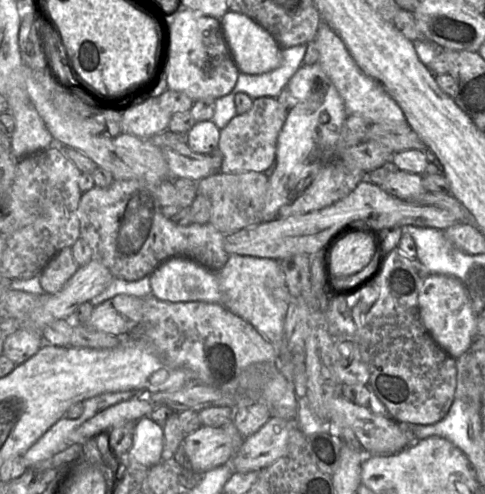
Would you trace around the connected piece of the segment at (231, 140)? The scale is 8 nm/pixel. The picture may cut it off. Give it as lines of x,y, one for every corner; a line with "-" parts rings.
260,97
254,99
252,107
243,114
237,114
220,131
218,148
223,154
219,172
265,172
276,159
278,136
285,124
288,111
274,97

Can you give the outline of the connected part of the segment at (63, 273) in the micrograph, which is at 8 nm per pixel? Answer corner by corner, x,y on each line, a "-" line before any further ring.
71,247
60,250
45,266
39,275
45,293
59,292
76,273
79,266
75,262

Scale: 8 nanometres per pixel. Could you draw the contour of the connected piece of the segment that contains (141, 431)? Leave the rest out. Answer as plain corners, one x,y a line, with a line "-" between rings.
144,416
135,422
133,444
124,461
137,462
147,468
165,458
164,434
162,425

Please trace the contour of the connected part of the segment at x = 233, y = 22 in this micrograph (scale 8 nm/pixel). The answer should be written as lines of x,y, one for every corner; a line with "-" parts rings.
228,10
221,21
239,72
256,75
279,67
282,48
260,24
232,10

